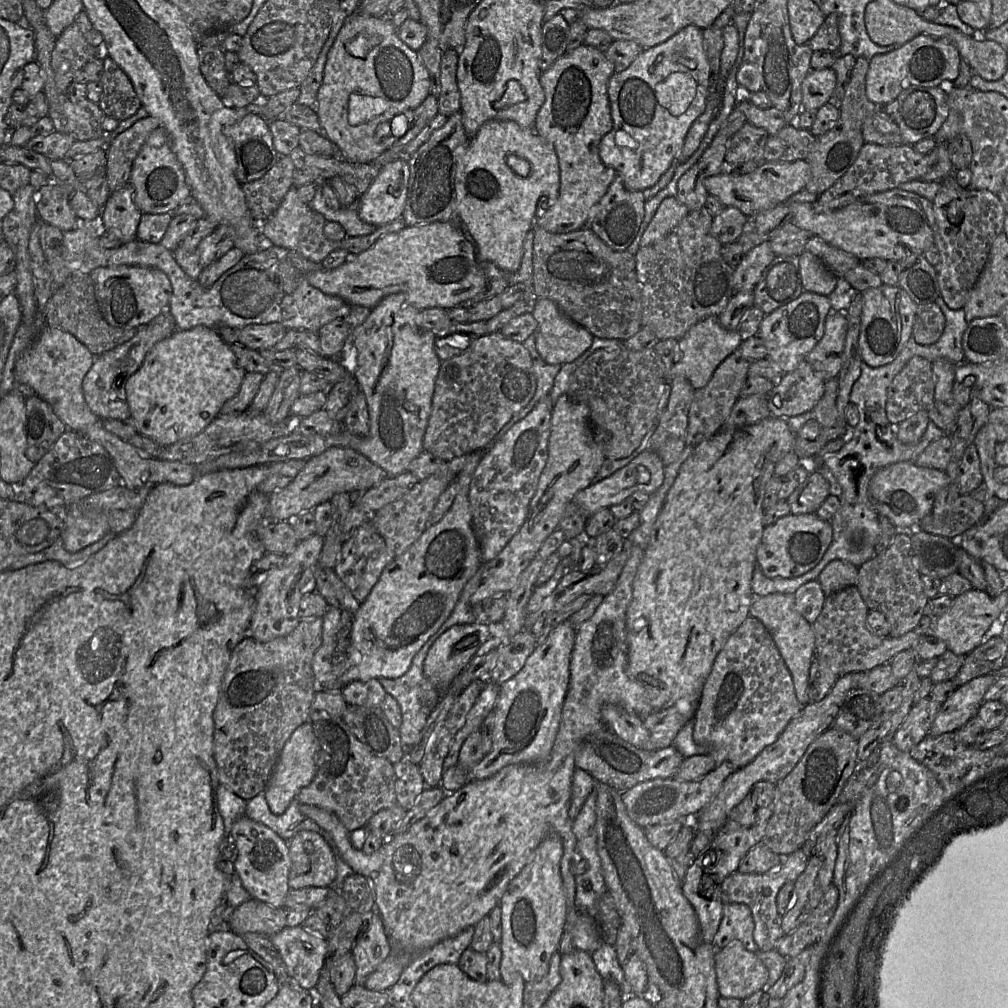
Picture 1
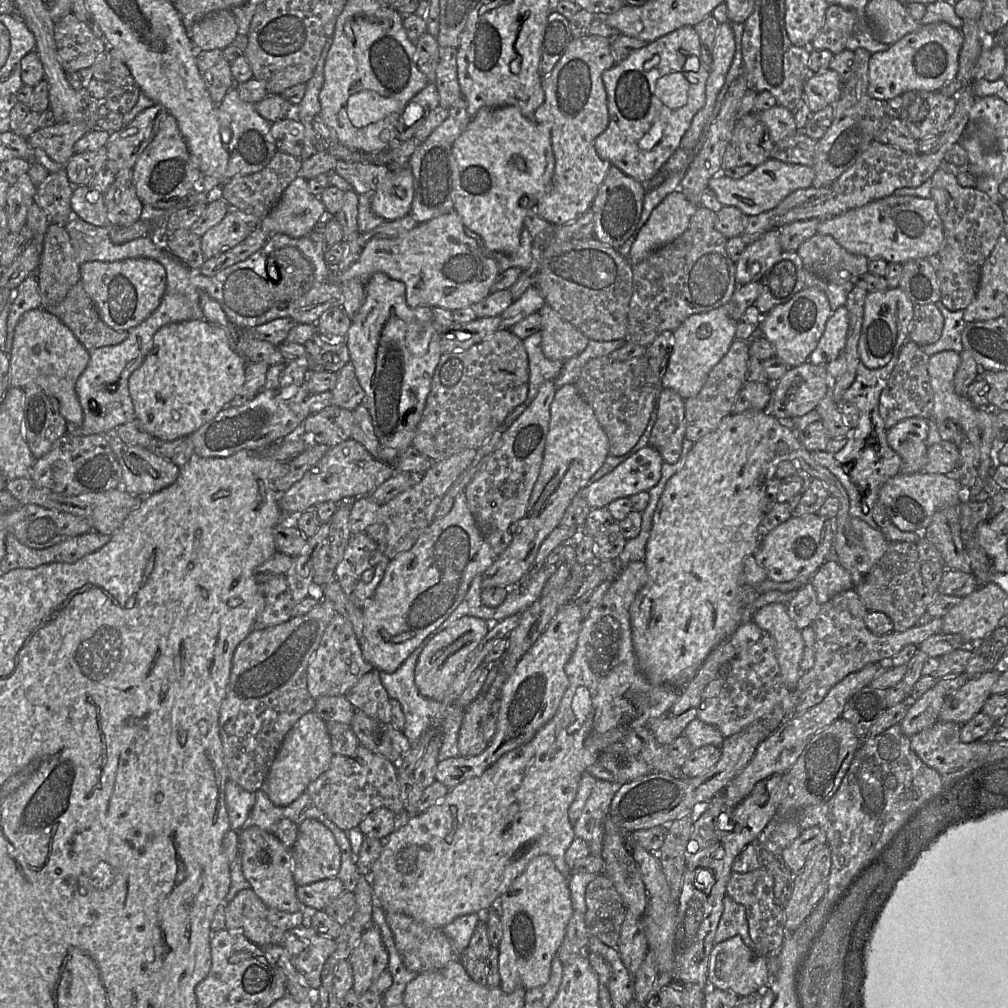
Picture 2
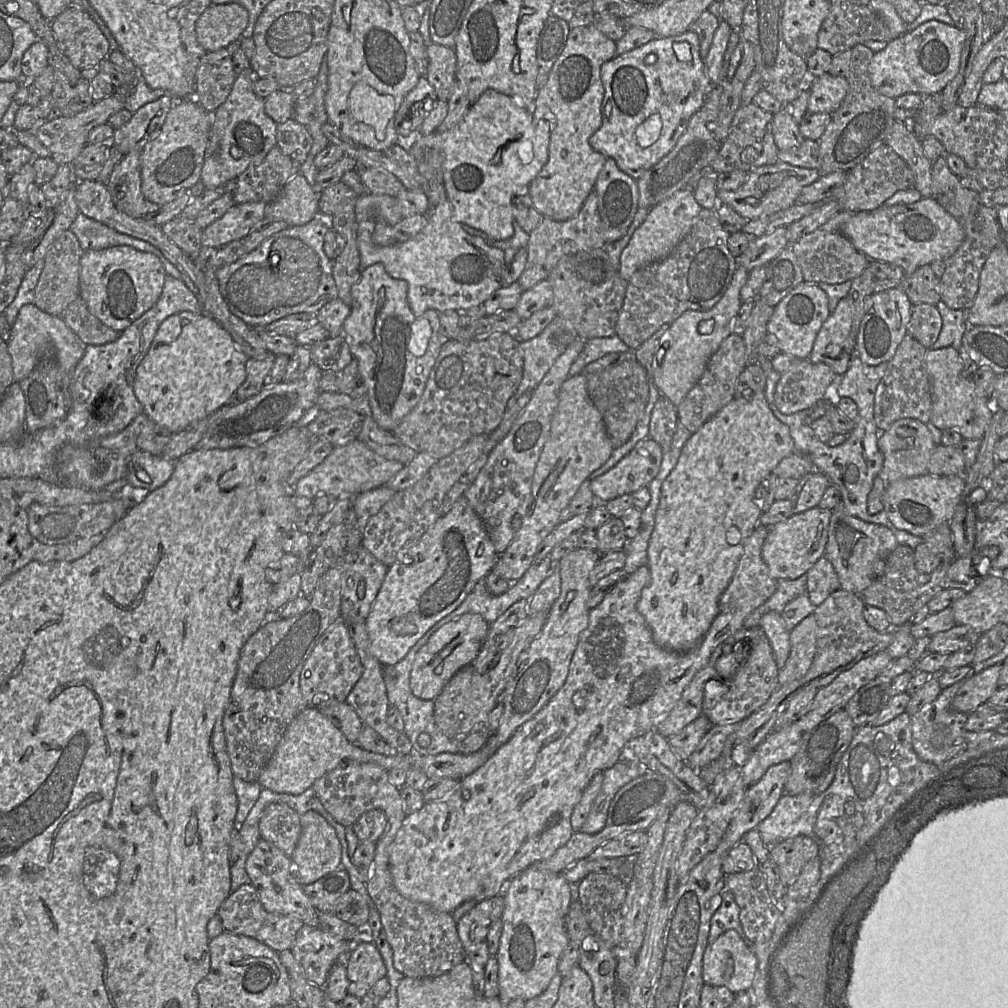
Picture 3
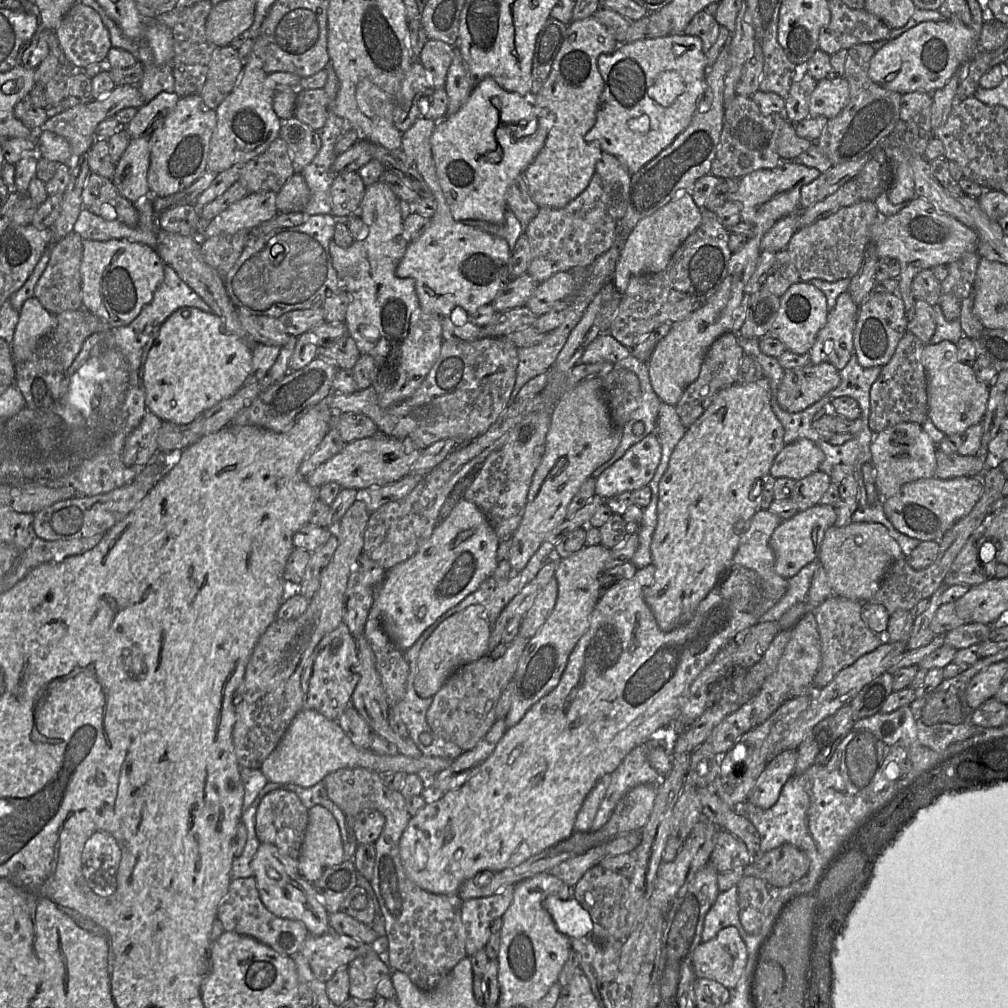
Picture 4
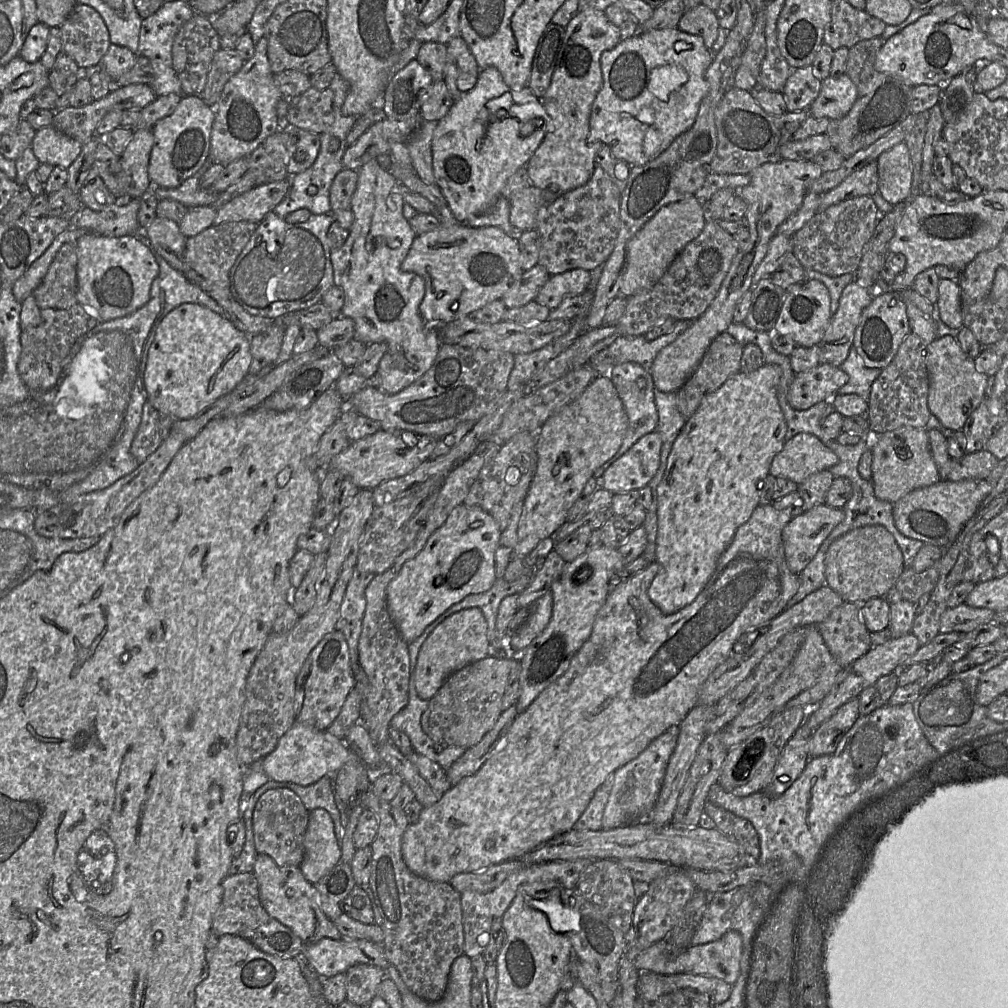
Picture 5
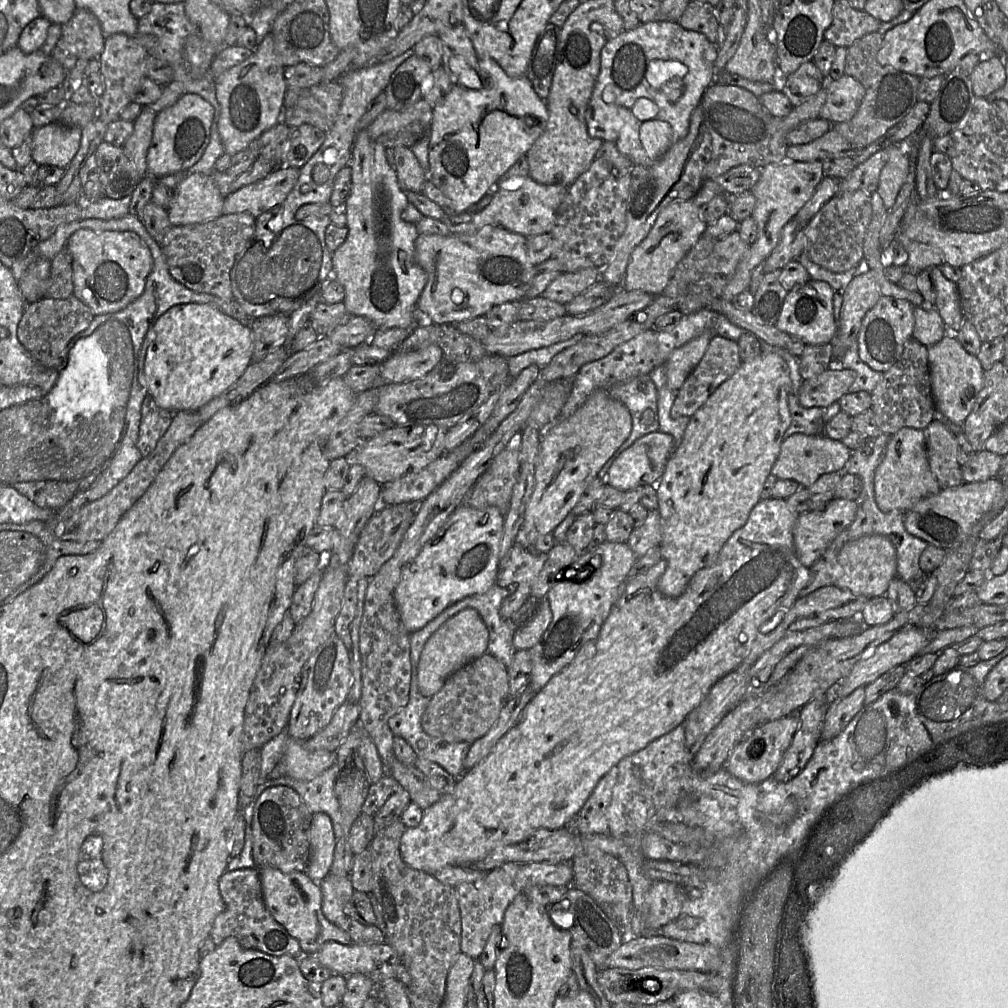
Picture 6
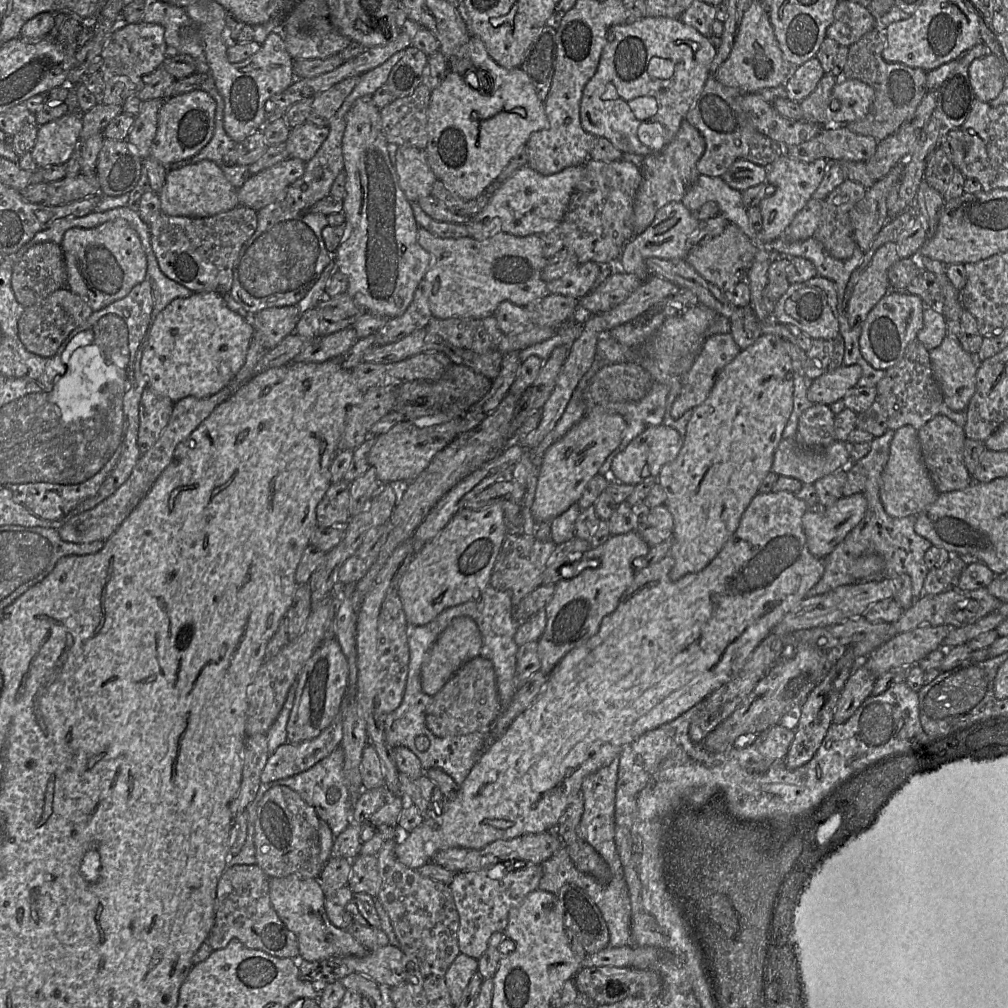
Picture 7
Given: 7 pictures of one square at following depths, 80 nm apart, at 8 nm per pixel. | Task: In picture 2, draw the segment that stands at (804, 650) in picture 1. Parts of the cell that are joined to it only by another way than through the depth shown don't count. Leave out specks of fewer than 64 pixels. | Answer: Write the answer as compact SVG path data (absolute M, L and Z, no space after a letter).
M773 603L762 606L754 613L752 621L772 637L784 682L789 690L795 689L802 674L800 662L804 653L804 641L801 630L787 613L787 605Z

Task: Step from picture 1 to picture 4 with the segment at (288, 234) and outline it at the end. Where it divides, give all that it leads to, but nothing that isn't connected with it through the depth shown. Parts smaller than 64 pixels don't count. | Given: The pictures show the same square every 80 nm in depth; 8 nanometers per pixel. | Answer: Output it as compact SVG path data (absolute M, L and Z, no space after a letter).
M301 173L291 176L276 195L278 213L303 212L311 191Z

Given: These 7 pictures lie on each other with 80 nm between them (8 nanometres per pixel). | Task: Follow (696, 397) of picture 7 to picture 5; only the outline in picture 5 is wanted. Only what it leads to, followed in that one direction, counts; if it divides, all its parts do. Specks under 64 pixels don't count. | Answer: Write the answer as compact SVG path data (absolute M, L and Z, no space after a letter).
M727 332L712 341L699 367L676 392L678 410L687 420L696 412L706 395L719 389L732 375L740 372L742 355L743 346Z

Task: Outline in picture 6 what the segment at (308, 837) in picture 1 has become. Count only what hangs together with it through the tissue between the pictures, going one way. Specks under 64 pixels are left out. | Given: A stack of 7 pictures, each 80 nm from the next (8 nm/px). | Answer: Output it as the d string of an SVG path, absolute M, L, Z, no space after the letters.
M326 813L313 814L309 843L310 857L305 873L312 881L320 883L330 874L336 847L332 820Z

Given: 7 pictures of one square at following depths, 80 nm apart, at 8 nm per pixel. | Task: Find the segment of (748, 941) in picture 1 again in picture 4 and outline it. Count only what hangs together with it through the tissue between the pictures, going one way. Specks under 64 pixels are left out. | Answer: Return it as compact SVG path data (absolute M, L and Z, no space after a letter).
M734 886L719 892L716 901L706 914L702 931L702 943L714 939L724 928L733 926L739 934L744 930L739 918L738 890Z

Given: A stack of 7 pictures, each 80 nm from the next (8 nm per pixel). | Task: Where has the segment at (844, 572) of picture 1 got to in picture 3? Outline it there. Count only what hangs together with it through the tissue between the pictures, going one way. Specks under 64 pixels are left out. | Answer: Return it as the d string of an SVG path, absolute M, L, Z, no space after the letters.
M820 558L807 572L806 594L818 607L827 597L840 589L837 573L829 560Z

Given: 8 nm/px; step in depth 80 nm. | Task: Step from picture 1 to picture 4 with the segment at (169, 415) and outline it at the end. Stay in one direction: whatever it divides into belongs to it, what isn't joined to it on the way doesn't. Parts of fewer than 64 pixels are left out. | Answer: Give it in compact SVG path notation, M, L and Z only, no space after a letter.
M194 307L180 308L173 312L159 329L151 346L142 374L146 408L163 422L187 425L211 409L218 402L243 387L252 366L251 348L229 332L220 317Z

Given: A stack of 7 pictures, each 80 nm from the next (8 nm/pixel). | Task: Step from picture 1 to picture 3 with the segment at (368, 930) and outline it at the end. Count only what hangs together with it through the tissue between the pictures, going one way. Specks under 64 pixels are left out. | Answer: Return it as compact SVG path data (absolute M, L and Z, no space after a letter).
M367 932L366 938L355 943L351 951L342 961L345 962L347 978L349 980L348 994L356 997L363 997L370 994L376 982L387 974L384 960L375 944L367 938Z

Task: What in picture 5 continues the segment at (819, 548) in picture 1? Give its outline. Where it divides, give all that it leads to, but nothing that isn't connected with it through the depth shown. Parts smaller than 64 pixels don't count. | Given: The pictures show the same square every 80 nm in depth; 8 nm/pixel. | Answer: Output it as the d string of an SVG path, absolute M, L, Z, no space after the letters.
M818 505L791 519L782 530L788 568L799 574L811 562L824 540L845 517L842 508Z

